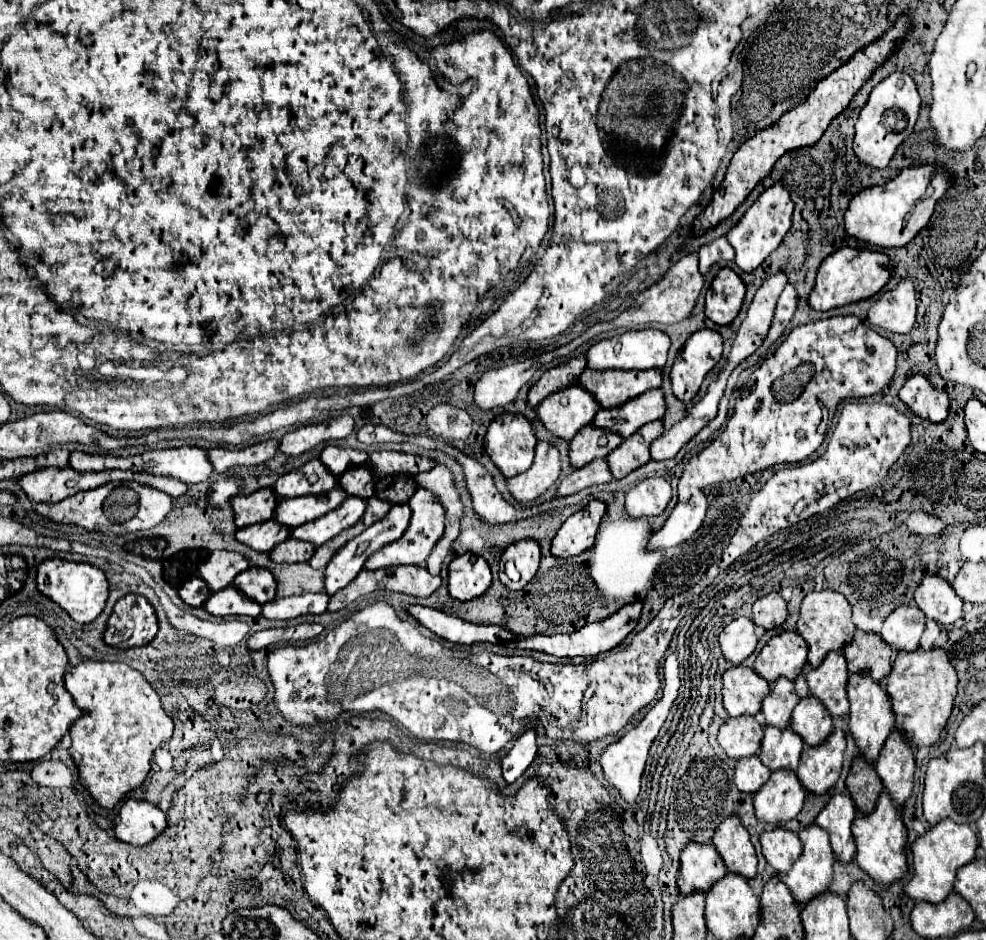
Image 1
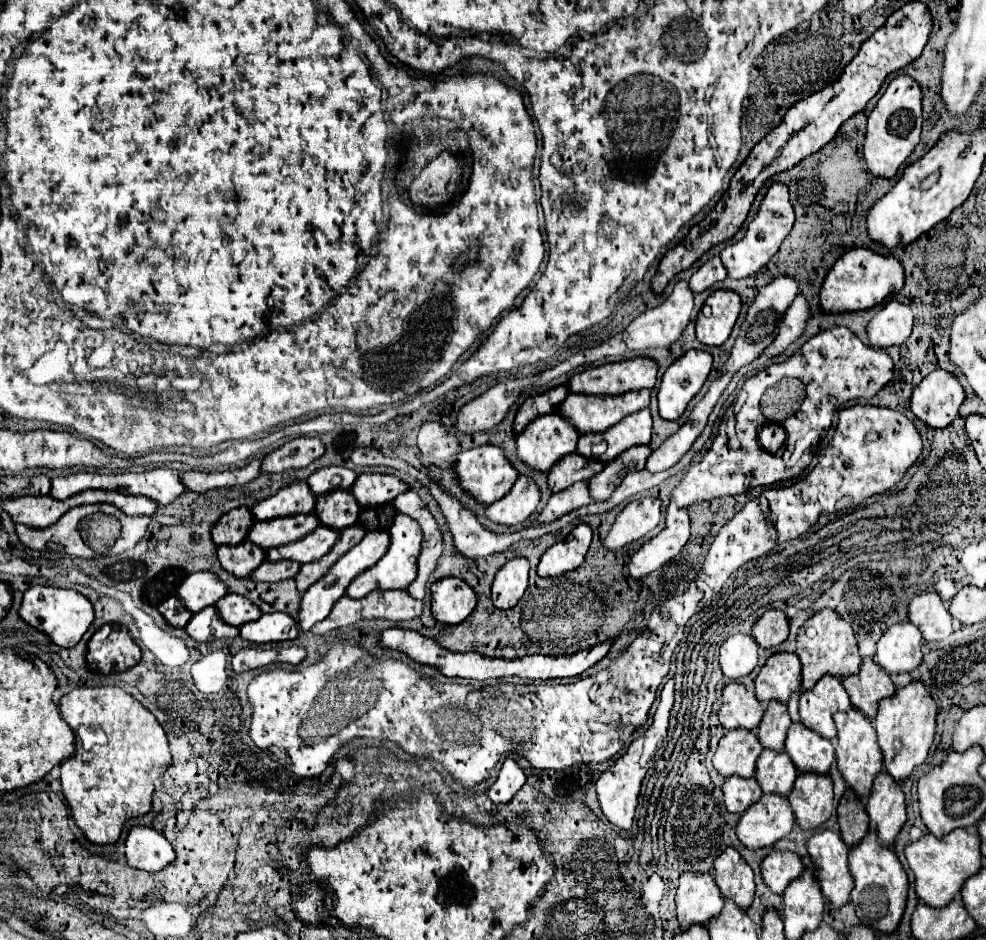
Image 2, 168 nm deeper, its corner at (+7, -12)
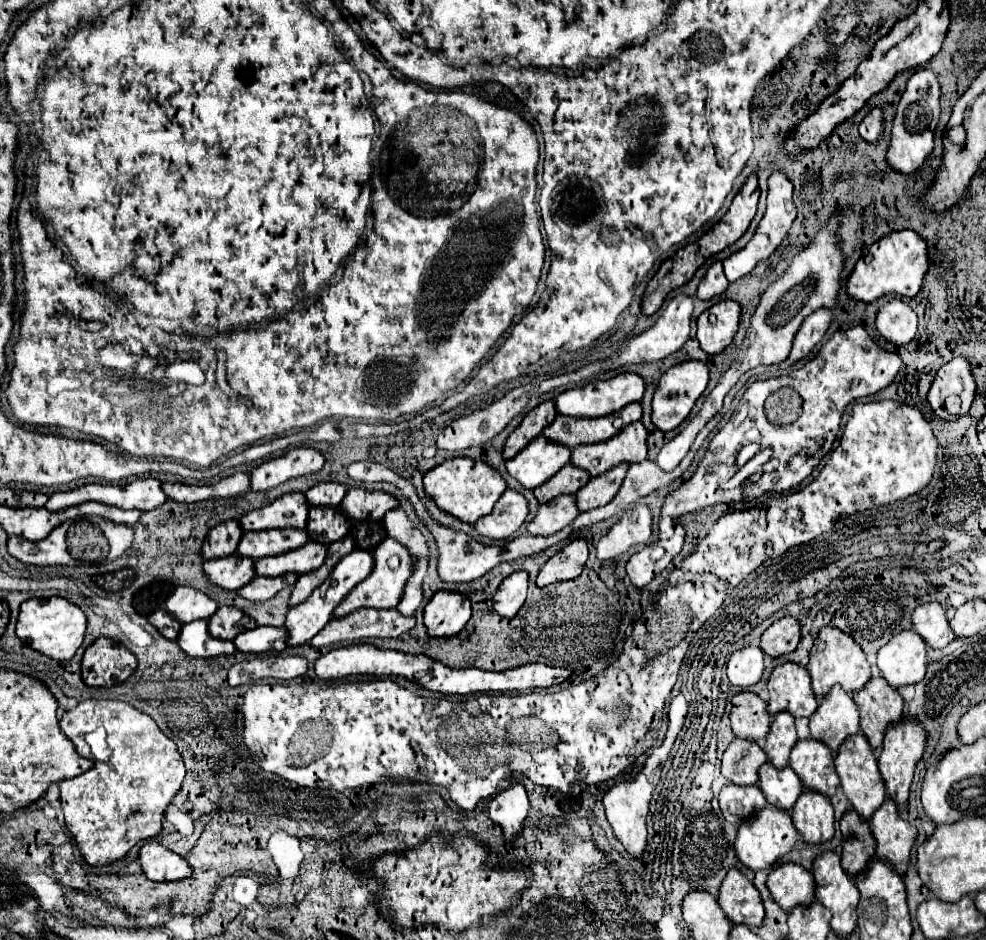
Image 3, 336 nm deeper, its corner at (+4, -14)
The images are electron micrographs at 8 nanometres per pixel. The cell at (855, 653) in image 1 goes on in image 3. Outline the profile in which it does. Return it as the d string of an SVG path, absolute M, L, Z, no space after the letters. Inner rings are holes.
M871 678L867 688L853 694L861 712L861 730L871 748L883 746L885 730L903 720L903 698L883 678Z

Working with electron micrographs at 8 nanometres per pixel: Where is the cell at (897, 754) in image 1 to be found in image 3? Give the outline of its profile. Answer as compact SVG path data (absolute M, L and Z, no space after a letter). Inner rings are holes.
M889 798L873 814L869 826L877 842L875 848L877 860L887 860L887 864L891 864L901 876L905 876L909 868L911 848L917 838L917 828L901 820L895 802Z

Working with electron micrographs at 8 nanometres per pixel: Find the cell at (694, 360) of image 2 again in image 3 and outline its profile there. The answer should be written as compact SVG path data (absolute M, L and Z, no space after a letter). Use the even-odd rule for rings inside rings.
M689 360L689 362L683 362L683 364L677 364L673 368L669 368L661 378L659 378L659 384L655 388L655 394L653 394L653 404L651 404L651 422L663 430L663 432L669 432L669 430L675 430L691 412L691 408L695 406L697 398L703 394L703 390L707 388L707 382L709 382L709 370L703 362L695 362L695 360Z

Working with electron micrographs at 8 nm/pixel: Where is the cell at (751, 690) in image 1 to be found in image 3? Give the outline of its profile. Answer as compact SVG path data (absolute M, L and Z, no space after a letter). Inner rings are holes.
M739 692L731 700L731 728L737 738L761 742L771 726L773 716L767 712L767 702L753 692Z

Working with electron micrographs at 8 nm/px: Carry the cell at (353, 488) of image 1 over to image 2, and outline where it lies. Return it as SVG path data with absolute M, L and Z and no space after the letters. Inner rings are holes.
M332 490L316 498L316 514L320 514L320 524L332 528L346 528L358 522L360 504L350 490Z

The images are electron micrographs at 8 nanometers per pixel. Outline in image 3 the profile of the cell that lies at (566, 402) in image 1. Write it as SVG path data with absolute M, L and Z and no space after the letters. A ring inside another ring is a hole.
M537 436L505 466L507 472L521 482L523 488L533 490L553 478L569 462L569 458L571 452L567 452L567 448L555 448L555 444L547 444L543 436Z

